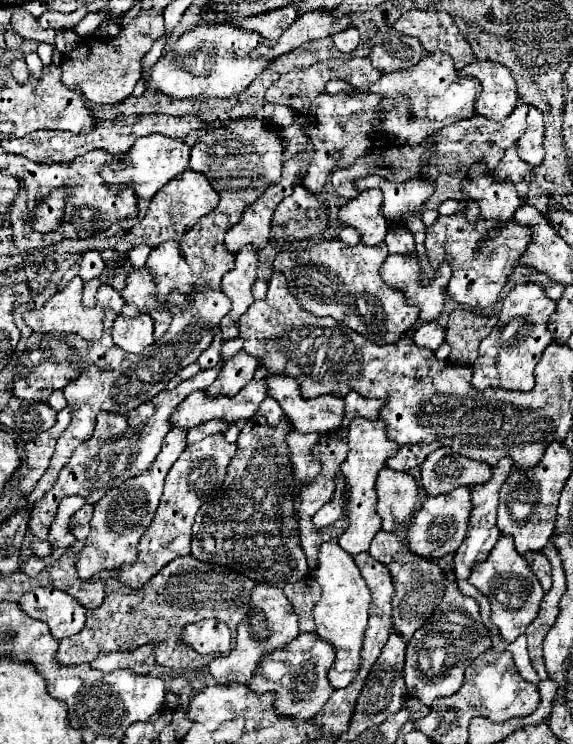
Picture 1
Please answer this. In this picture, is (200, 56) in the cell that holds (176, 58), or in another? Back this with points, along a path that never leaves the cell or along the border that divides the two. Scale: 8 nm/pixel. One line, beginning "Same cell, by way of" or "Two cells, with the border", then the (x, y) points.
Same cell, by way of (197, 68)

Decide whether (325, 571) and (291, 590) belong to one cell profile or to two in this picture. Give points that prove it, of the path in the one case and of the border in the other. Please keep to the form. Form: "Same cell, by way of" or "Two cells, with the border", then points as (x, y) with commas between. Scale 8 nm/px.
Two cells, with the border (309, 575), (319, 583), (320, 590), (322, 590), (319, 602), (313, 609), (316, 625), (315, 632)

